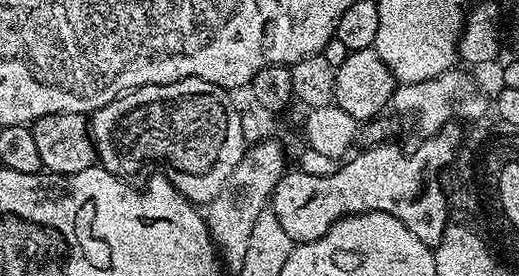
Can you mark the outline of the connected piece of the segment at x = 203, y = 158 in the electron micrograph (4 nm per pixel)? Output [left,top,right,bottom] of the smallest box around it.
[90,78,245,205]

